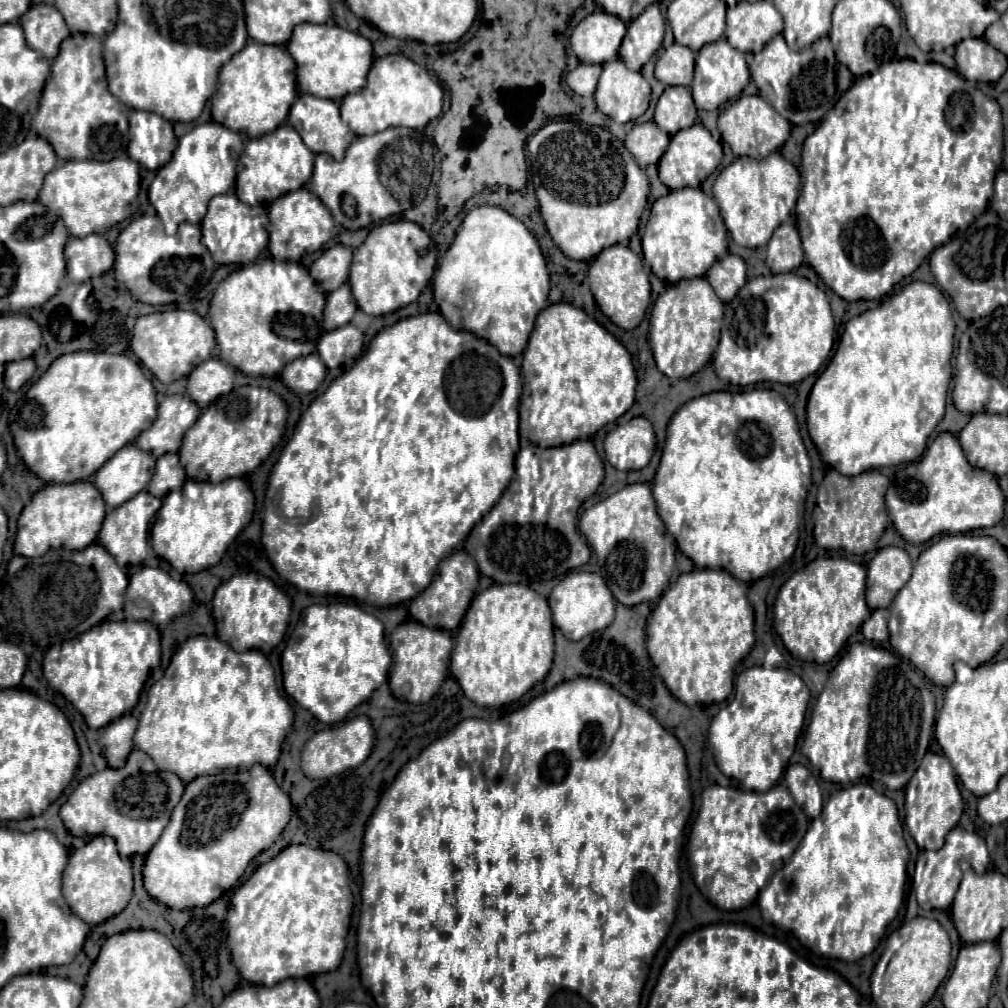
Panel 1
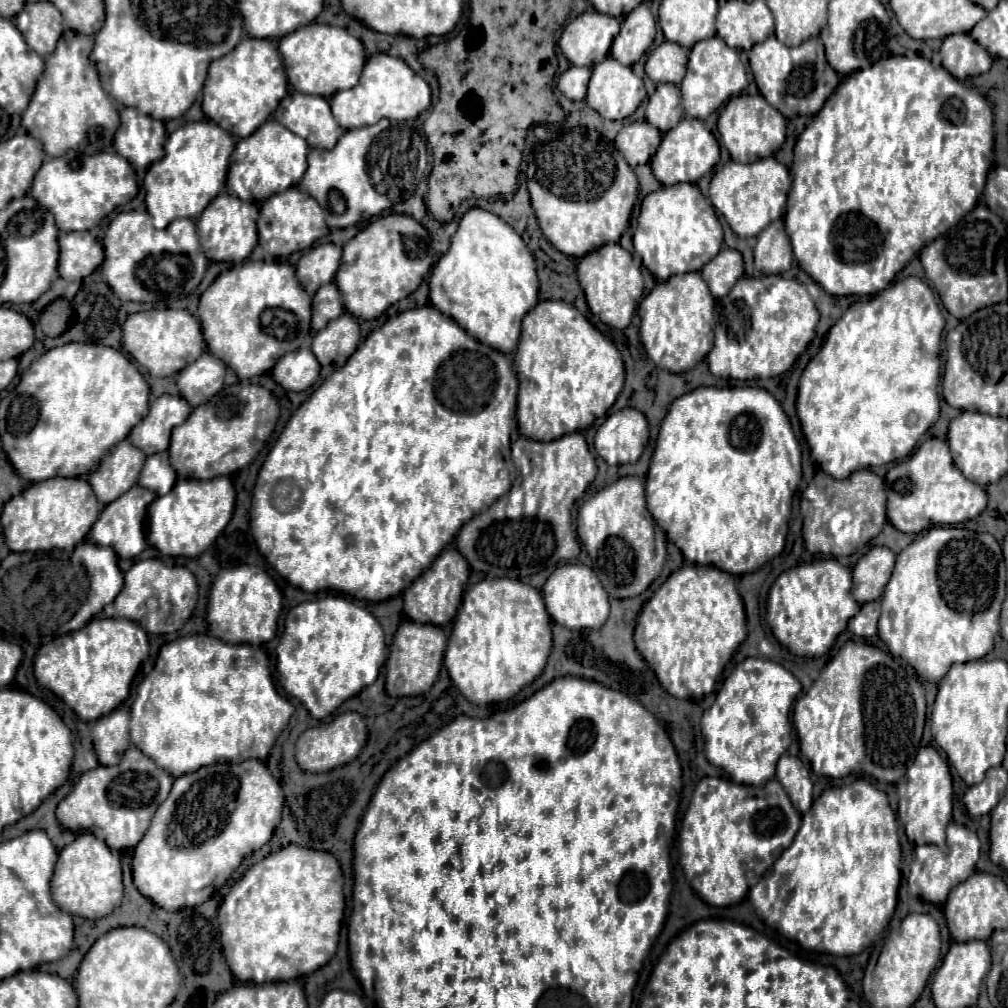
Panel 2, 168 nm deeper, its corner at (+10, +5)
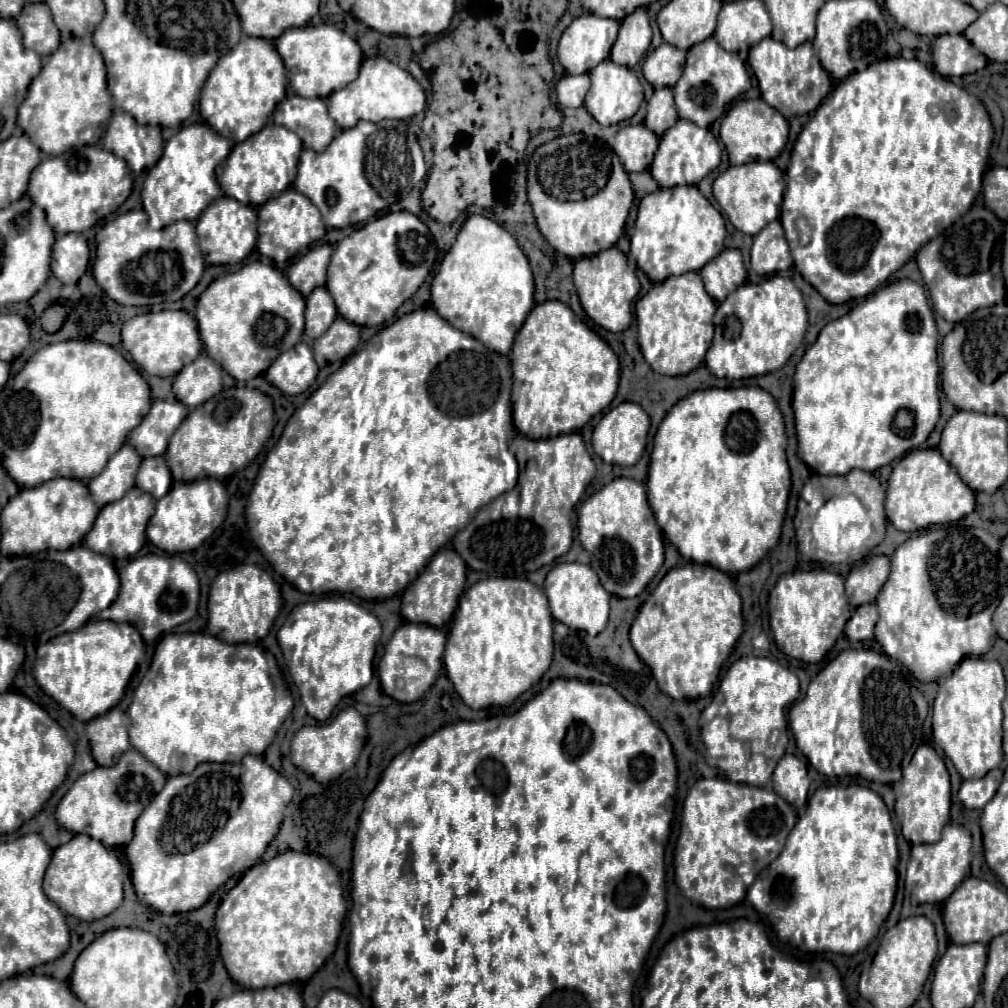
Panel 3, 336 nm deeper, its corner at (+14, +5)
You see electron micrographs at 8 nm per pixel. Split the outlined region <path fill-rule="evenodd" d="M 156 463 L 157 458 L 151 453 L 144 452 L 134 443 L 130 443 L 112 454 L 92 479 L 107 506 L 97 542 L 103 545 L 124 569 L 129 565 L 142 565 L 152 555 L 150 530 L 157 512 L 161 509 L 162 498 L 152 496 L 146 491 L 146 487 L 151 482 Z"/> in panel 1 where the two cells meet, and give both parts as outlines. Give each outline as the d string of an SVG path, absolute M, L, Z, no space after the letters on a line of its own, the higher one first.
M134 443L124 445L95 472L92 481L102 493L107 509L117 508L151 482L157 458Z
M143 490L120 507L107 509L97 542L103 545L124 569L129 565L142 565L152 555L150 530L161 506L162 498L152 496L151 493Z

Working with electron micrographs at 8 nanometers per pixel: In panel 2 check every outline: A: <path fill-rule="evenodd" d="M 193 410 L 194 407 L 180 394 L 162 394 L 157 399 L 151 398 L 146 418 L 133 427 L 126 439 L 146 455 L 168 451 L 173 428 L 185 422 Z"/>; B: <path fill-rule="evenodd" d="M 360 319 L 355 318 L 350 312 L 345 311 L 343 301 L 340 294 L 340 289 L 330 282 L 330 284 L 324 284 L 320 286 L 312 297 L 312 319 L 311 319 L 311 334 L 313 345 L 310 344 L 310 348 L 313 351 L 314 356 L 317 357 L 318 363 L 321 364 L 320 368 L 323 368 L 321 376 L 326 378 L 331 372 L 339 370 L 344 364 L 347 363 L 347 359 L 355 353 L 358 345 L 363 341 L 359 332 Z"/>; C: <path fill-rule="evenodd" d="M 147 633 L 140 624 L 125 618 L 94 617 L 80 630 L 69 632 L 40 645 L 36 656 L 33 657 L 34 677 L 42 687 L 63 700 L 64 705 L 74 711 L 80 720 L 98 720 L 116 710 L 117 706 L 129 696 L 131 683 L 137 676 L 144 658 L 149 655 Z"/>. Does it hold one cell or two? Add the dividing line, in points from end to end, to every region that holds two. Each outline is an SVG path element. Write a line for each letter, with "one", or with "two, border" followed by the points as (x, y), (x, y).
A: one
B: two, border (346, 311), (343, 311), (324, 327), (312, 334)
C: one

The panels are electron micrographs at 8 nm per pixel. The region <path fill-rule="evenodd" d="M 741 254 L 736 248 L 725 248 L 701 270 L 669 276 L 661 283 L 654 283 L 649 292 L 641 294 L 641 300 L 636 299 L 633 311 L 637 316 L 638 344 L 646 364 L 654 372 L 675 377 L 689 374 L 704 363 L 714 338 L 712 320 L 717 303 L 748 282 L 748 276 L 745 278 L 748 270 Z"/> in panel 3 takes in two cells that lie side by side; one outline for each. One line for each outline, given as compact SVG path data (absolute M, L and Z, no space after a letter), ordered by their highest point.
M725 248L698 271L705 290L716 303L722 302L733 289L748 282L748 276L745 278L748 270L741 254L736 248Z
M698 271L669 276L661 283L654 283L649 292L634 304L638 344L646 364L658 374L669 377L689 374L704 363L707 349L714 338L712 324L716 301L704 288Z

